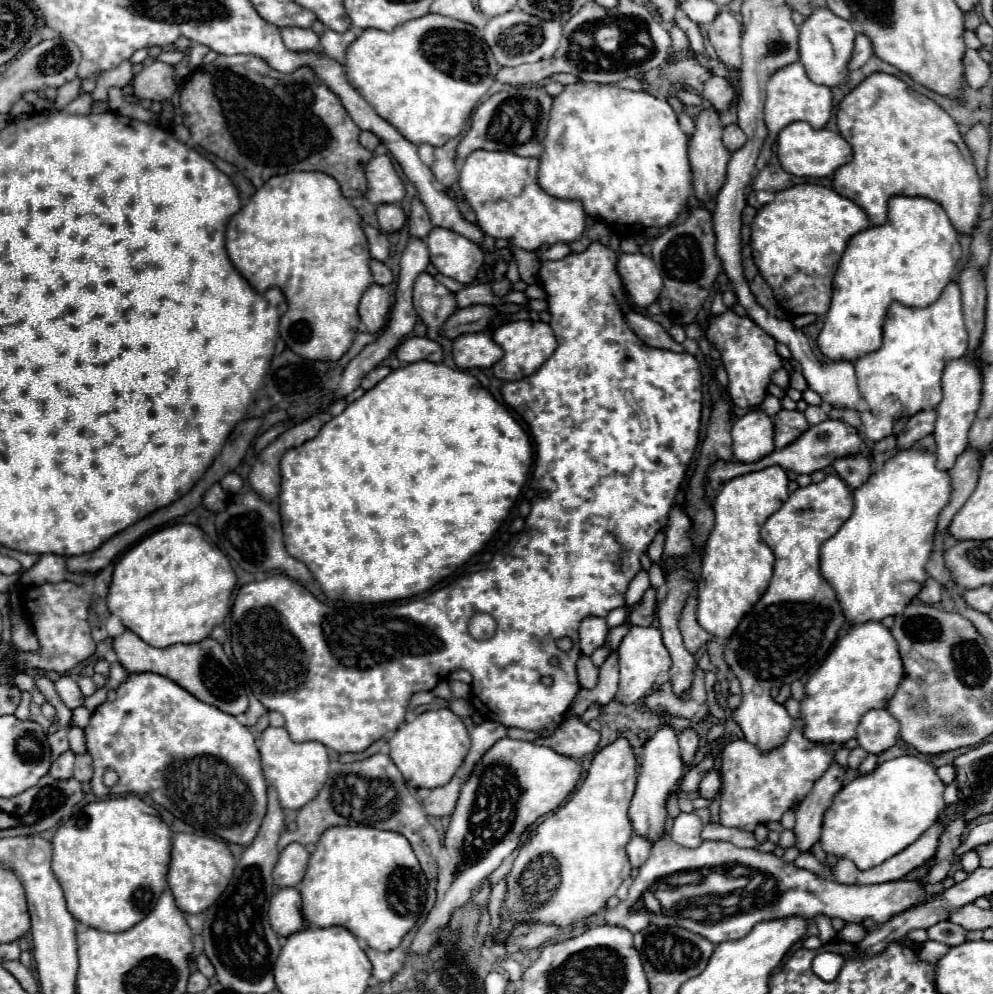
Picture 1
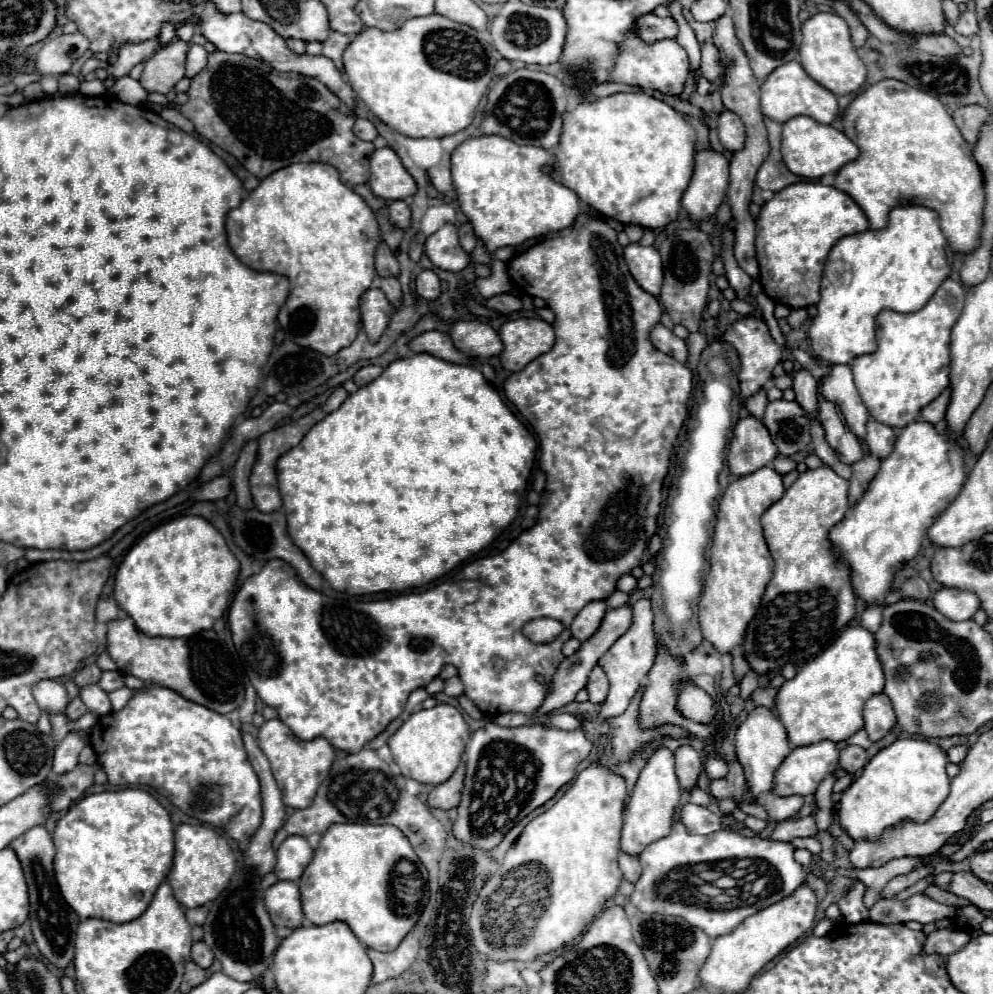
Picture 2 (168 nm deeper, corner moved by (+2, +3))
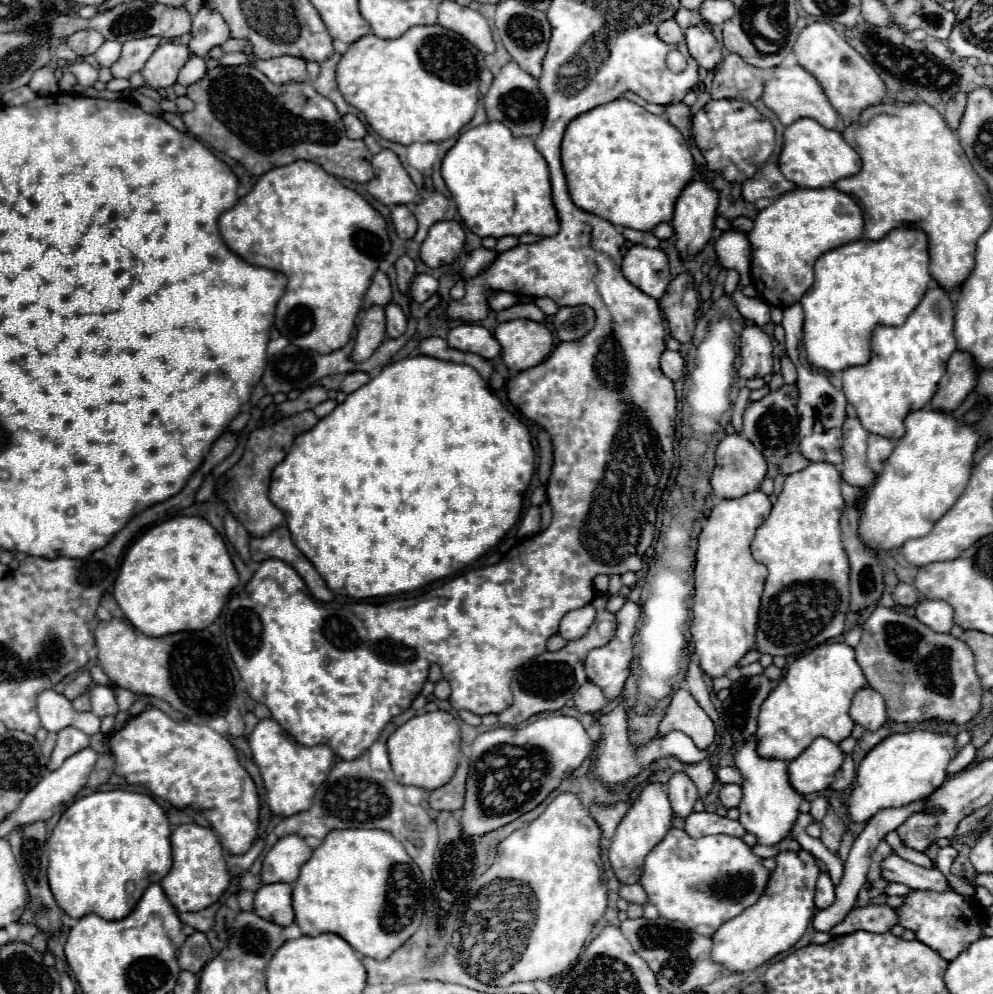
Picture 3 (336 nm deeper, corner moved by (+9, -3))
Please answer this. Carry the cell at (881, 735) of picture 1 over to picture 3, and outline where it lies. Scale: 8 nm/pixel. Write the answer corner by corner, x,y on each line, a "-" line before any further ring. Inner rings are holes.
865,685
855,693
849,715
855,723
863,725
867,731
877,731
887,719
885,701
873,687

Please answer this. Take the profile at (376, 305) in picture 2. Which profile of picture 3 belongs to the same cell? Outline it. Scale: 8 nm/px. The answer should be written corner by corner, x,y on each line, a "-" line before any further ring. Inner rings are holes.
373,305
371,309
365,311
363,321
357,327
355,349
349,355
349,359
355,363
369,359
375,353
375,349
383,343
383,339
385,339
385,309

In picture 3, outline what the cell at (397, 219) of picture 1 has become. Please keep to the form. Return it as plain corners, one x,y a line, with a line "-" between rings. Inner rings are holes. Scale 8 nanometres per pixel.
397,205
391,211
391,219
393,219
395,231
401,239
413,239
415,231
417,231
417,219
413,217
413,213
409,211
407,205

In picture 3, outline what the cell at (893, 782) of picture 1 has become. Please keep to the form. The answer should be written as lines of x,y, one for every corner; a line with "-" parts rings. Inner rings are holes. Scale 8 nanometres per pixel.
935,731
891,733
877,743
857,767
857,779
849,795
849,815
853,821
867,821
883,807
903,807
929,797
947,779
947,765
957,755
955,737

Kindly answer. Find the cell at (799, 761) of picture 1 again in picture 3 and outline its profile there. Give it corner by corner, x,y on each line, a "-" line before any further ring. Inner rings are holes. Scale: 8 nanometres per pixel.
817,737
797,759
789,763
791,785
801,793
825,791
841,767
845,753
825,737

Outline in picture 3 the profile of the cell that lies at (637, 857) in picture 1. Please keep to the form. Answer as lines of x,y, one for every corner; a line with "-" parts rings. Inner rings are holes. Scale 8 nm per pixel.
623,885
619,895
629,903
637,903
637,905
645,905
647,903
647,893
643,891
641,885

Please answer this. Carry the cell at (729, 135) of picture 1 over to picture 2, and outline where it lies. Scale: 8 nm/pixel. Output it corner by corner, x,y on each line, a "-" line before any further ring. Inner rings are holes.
724,111
718,117
718,137
720,143
724,145
724,149
728,151
738,151
744,147
744,125
738,119
738,115
734,115
732,111

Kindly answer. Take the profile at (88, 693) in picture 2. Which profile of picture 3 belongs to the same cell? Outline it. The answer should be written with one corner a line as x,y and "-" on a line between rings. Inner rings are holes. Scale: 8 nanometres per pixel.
95,685
93,691
91,691
91,707
93,707
93,713
95,713
97,717
117,715
119,707
117,707
117,699
115,699
113,687

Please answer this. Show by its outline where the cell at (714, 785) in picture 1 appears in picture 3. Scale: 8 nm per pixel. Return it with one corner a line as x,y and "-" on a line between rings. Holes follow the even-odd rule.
725,785
725,787
721,789
721,793
719,793
719,799
721,799
721,803
723,803
727,809
737,807
739,801
741,801
741,797
743,797
741,785

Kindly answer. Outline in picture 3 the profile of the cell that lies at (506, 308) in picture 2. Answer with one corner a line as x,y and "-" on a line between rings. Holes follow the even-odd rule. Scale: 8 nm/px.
519,303
511,309
499,311
497,321
511,321
511,319
531,319
531,321
545,321
545,313
535,303

